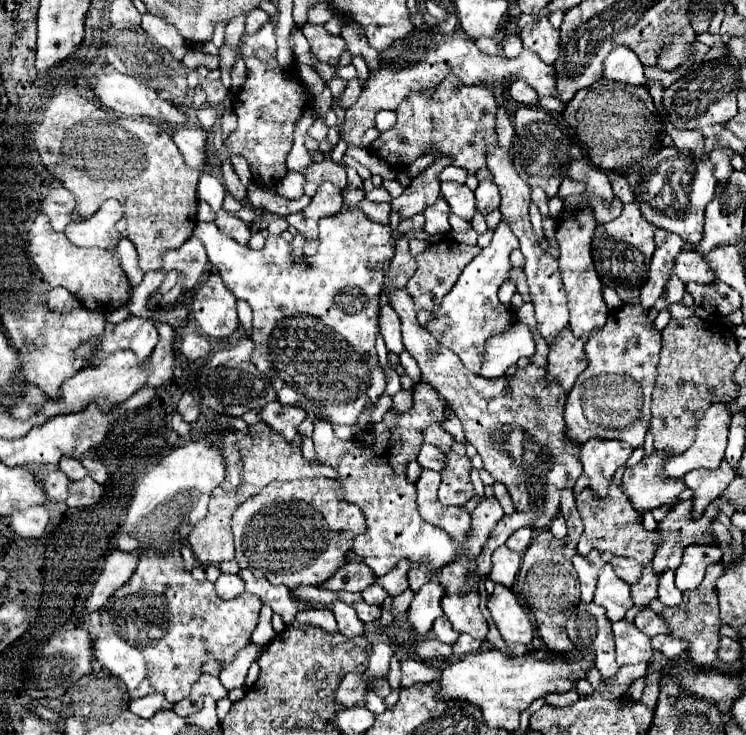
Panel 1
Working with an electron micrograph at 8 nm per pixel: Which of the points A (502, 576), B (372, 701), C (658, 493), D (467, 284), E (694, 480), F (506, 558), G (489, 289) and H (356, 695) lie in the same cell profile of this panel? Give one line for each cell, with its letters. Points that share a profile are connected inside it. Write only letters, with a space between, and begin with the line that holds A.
A F
B
C
D G
E
H

